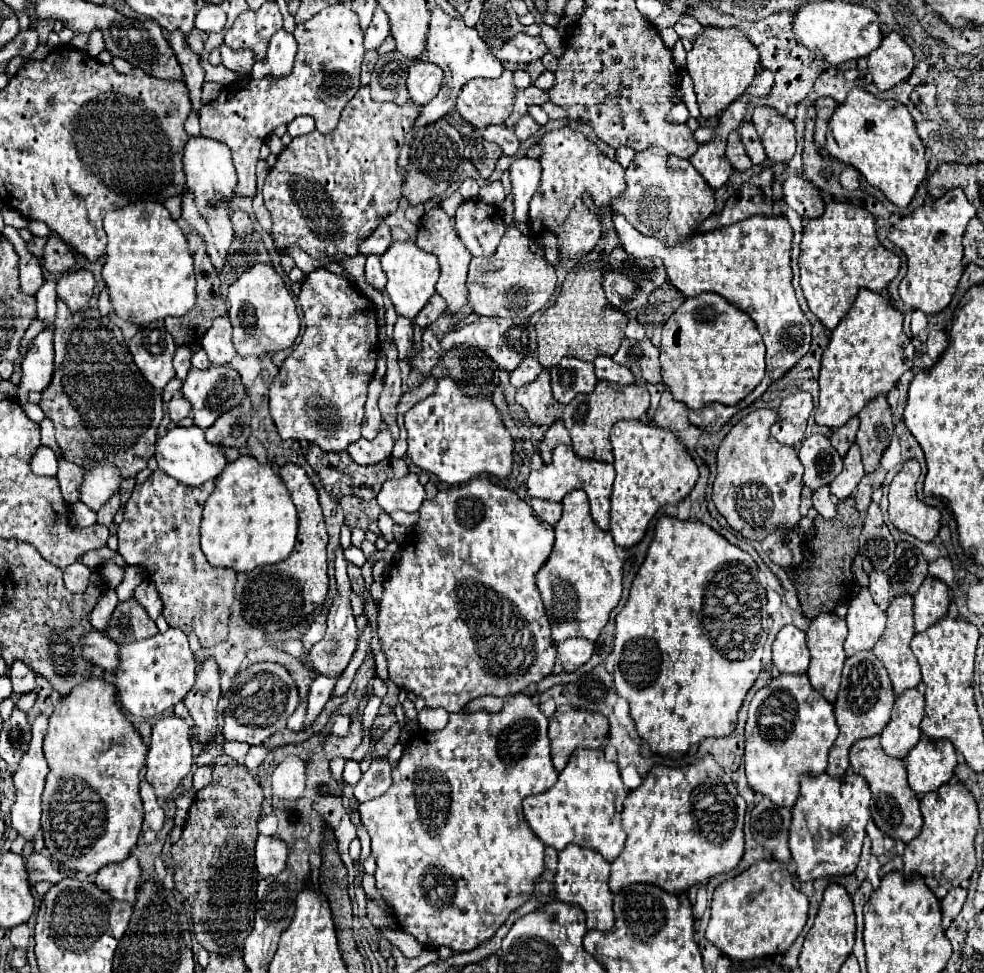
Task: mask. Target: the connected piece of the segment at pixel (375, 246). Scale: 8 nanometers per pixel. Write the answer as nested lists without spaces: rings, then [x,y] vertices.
[[[382,223],[382,225],[378,225],[378,229],[370,237],[366,237],[360,243],[360,253],[364,253],[364,255],[370,255],[370,253],[382,255],[390,247],[390,243],[392,243],[392,239],[390,239],[390,227]]]

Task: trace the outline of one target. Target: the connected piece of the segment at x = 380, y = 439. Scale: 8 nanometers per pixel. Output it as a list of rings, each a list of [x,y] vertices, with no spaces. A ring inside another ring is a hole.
[[[380,431],[372,441],[360,437],[346,451],[358,465],[370,465],[370,463],[378,463],[390,457],[392,445],[394,445],[392,431]]]

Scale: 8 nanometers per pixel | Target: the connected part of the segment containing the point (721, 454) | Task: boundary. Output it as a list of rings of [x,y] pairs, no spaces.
[[[758,409],[740,419],[730,433],[724,437],[724,441],[718,447],[718,475],[714,481],[714,505],[720,511],[720,515],[726,517],[728,525],[742,533],[744,539],[756,539],[762,541],[768,533],[774,529],[790,529],[796,527],[800,521],[800,491],[802,491],[802,473],[804,467],[798,461],[798,455],[794,447],[778,443],[770,435],[770,427],[776,421],[776,413],[772,409]]]

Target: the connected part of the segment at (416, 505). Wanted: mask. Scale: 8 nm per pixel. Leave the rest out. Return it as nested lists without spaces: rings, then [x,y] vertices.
[[[408,473],[400,479],[388,479],[378,497],[378,505],[386,511],[406,511],[406,513],[416,513],[424,501],[424,487],[418,481],[416,473]]]

